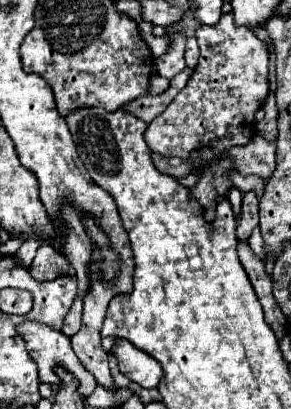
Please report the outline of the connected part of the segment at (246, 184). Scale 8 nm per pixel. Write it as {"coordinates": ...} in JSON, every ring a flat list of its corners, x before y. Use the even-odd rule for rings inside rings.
{"coordinates":[[229,171,229,179,231,179,233,185,239,187,243,193,247,193,247,191,255,191,257,197,263,195,263,185,265,185,263,179,257,179,257,177,241,177,241,175,235,173,235,171]]}

